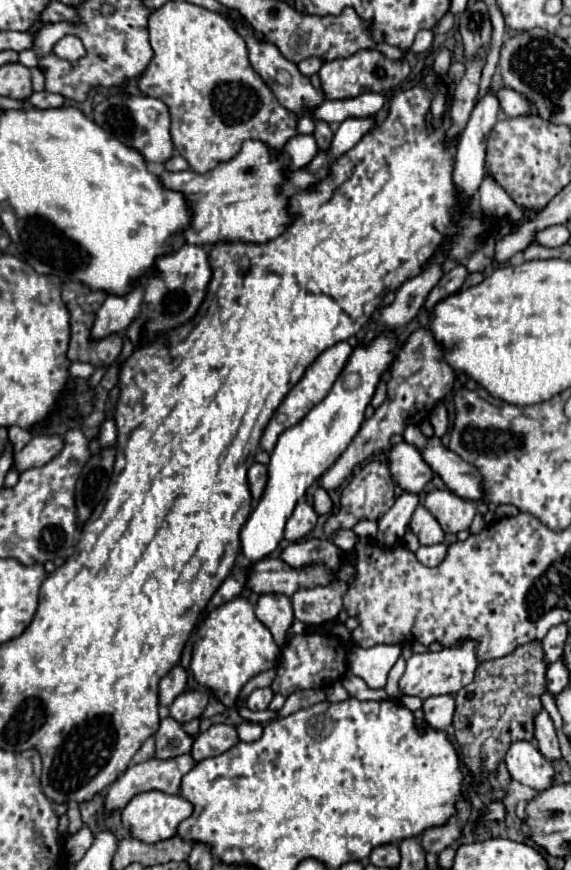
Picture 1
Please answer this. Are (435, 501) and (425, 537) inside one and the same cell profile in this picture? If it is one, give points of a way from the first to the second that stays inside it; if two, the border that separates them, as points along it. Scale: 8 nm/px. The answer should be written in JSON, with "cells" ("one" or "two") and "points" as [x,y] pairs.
{"cells":"two","points":[[422,504],[431,515],[435,516],[435,519],[437,519],[446,534]]}

